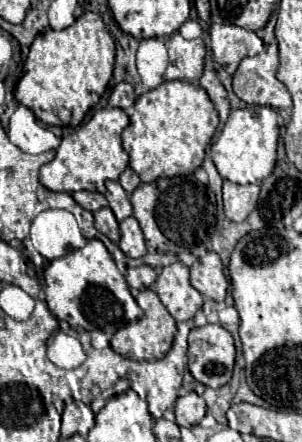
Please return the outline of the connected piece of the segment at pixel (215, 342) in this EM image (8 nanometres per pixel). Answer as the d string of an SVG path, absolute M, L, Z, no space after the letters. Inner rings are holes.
M222 325L196 327L188 335L188 369L196 381L220 389L234 369L234 339Z

